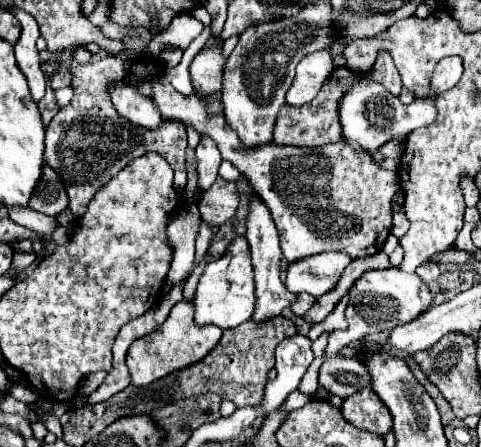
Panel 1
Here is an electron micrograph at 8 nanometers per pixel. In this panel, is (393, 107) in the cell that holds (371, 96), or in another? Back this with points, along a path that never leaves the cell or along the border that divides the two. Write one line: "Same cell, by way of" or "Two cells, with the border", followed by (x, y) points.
Same cell, by way of (382, 105)

